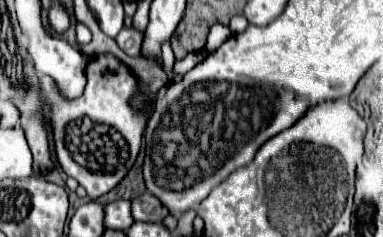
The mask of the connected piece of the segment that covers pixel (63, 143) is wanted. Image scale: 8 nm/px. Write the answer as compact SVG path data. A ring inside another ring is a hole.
M111 53L95 55L85 67L85 77L87 77L85 93L75 101L63 101L59 97L59 89L51 77L41 77L41 91L43 91L41 99L49 107L49 127L53 131L55 157L57 157L61 171L67 177L73 177L87 191L89 199L97 199L97 197L109 193L127 175L127 171L133 167L133 163L139 155L139 149L141 149L145 125L147 125L151 109L153 109L153 95L149 95L149 101L145 105L145 115L135 113L135 109L131 107L129 101L137 93L137 81L135 81L137 77L133 75L133 71L127 65L123 65Z

